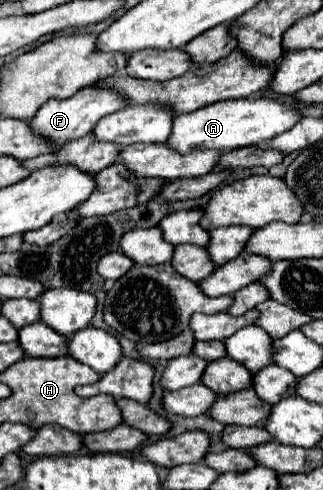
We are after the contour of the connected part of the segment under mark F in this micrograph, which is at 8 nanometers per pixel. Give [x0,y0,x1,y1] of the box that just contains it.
[30,88,126,146]

